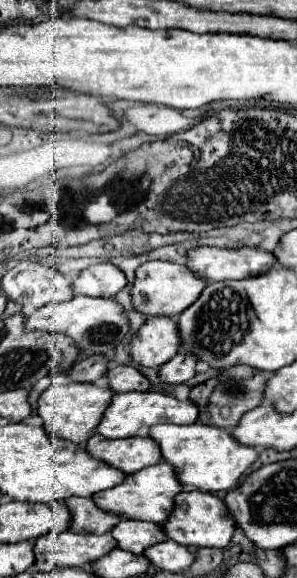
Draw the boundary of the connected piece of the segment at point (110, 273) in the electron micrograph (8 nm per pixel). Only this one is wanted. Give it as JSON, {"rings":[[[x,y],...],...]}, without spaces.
{"rings":[[[94,264],[80,272],[78,280],[74,282],[74,294],[82,296],[116,296],[126,286],[124,272],[110,264]]]}

